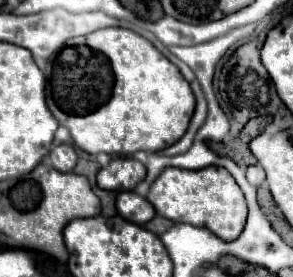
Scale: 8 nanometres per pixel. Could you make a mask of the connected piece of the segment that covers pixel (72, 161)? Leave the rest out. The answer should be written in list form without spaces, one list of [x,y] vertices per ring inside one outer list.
[[[60,144],[60,146],[52,148],[52,152],[48,154],[48,160],[56,170],[68,172],[68,170],[72,170],[76,166],[78,156],[76,156],[76,152],[74,152],[74,148],[70,144]]]

